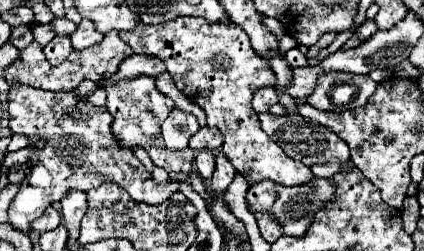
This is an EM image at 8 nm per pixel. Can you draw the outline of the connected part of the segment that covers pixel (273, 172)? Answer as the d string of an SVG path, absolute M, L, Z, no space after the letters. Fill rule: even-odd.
M178 16L156 26L138 24L132 32L120 34L120 38L128 42L136 54L152 54L166 62L176 88L206 112L208 126L214 126L224 134L222 154L248 184L268 178L276 184L298 186L314 178L308 166L286 156L282 148L260 128L258 114L252 110L250 100L254 90L274 86L276 76L252 50L250 38L244 30L240 30L240 26L232 22L212 24L204 18Z

